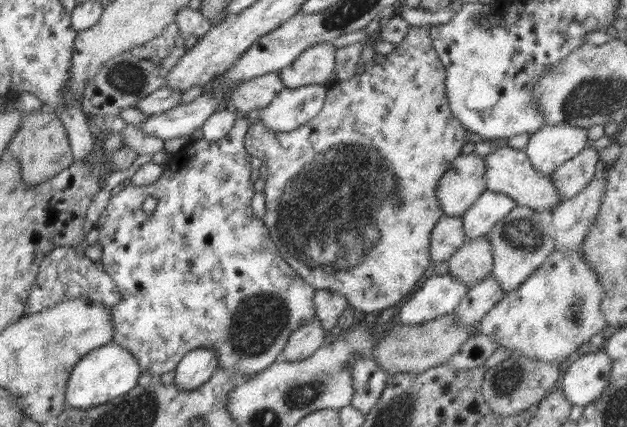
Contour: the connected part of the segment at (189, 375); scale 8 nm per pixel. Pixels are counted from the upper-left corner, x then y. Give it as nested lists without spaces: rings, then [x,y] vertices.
[[[207,348],[188,351],[176,366],[175,384],[190,391],[207,382],[218,367],[217,354]]]

